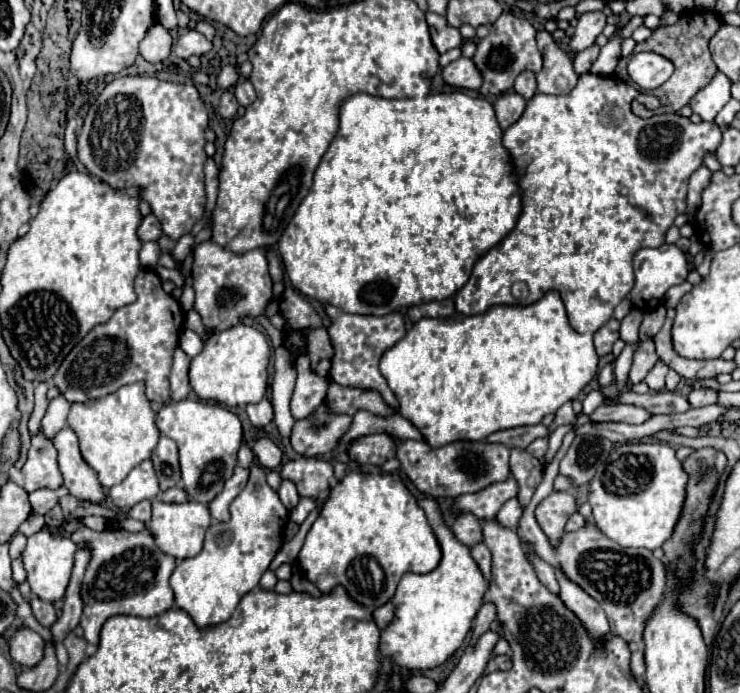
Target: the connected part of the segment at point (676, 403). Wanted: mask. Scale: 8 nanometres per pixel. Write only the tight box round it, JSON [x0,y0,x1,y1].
[613,390,691,414]

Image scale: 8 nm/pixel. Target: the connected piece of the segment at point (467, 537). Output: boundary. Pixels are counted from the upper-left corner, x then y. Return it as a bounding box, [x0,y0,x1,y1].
[451,514,483,548]

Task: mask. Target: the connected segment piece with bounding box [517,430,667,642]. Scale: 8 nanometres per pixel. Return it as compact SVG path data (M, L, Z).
M571 430L563 438L563 444L561 444L559 452L545 466L543 482L537 486L535 496L533 496L531 504L527 506L527 510L525 510L517 532L519 532L521 540L533 544L535 552L543 560L547 560L551 566L561 566L563 572L567 574L567 578L577 582L587 594L591 594L603 606L603 610L609 618L609 626L611 626L613 634L621 636L627 642L641 642L645 622L649 620L649 614L653 614L653 610L663 600L663 592L665 592L665 584L667 584L665 564L659 558L655 558L651 550L623 548L617 542L613 542L611 538L605 538L605 534L601 534L601 530L597 530L597 526L593 522L585 524L581 530L575 530L573 534L565 534L563 540L561 540L561 546L557 550L553 550L549 546L543 530L539 528L535 516L533 516L537 504L553 492L553 480L559 474L559 462L565 456L565 452L569 450L573 438L575 438L575 430Z

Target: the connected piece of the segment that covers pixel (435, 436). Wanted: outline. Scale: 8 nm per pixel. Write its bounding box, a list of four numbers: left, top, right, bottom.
[379,292,599,448]

